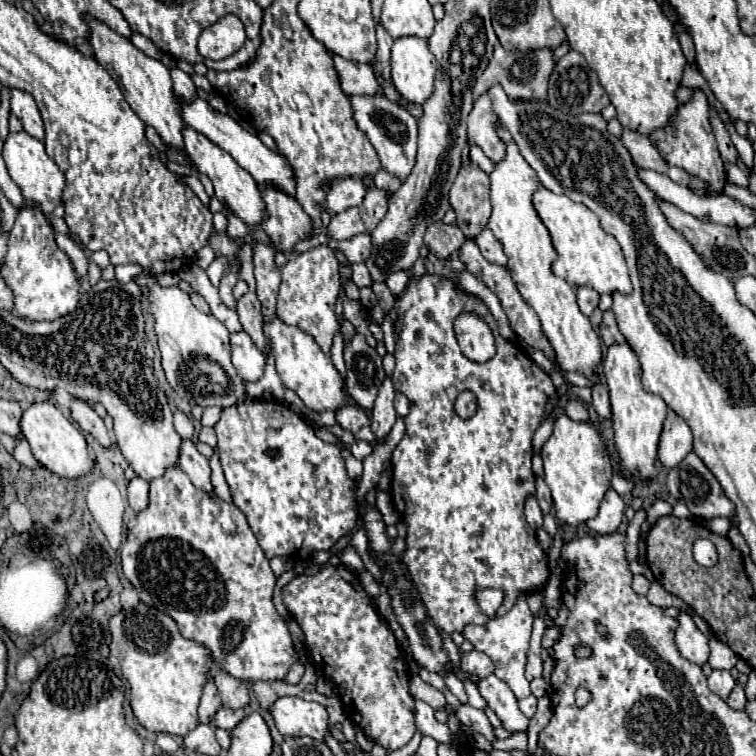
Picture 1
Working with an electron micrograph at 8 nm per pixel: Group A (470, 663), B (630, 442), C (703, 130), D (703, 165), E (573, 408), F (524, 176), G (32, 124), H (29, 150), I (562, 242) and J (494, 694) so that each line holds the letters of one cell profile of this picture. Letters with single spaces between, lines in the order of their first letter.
A
B
C D
E
F
G
H
I
J

